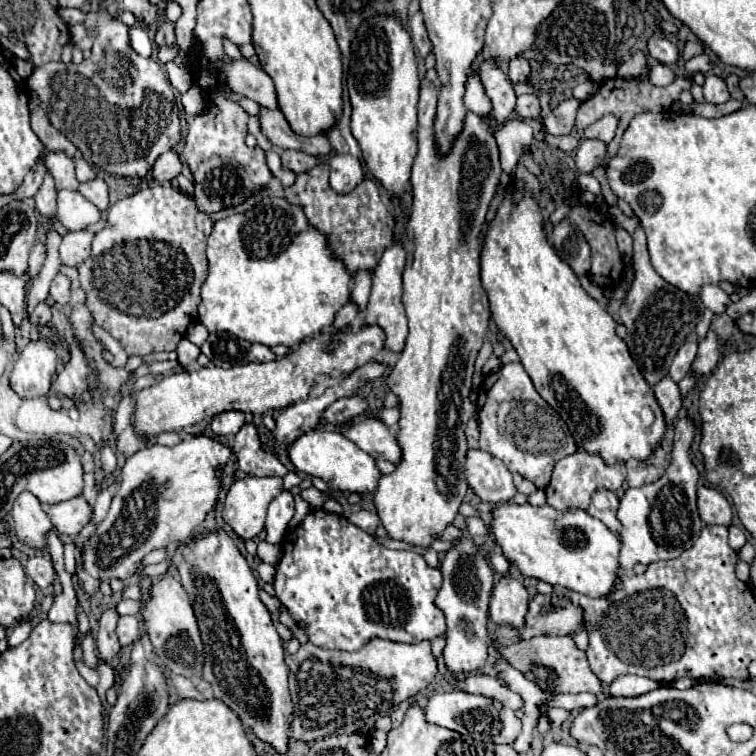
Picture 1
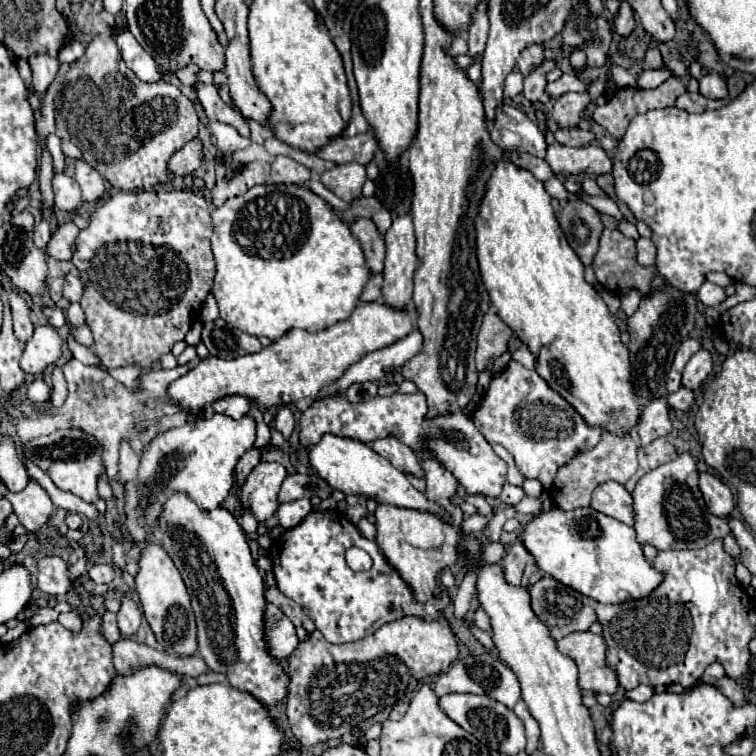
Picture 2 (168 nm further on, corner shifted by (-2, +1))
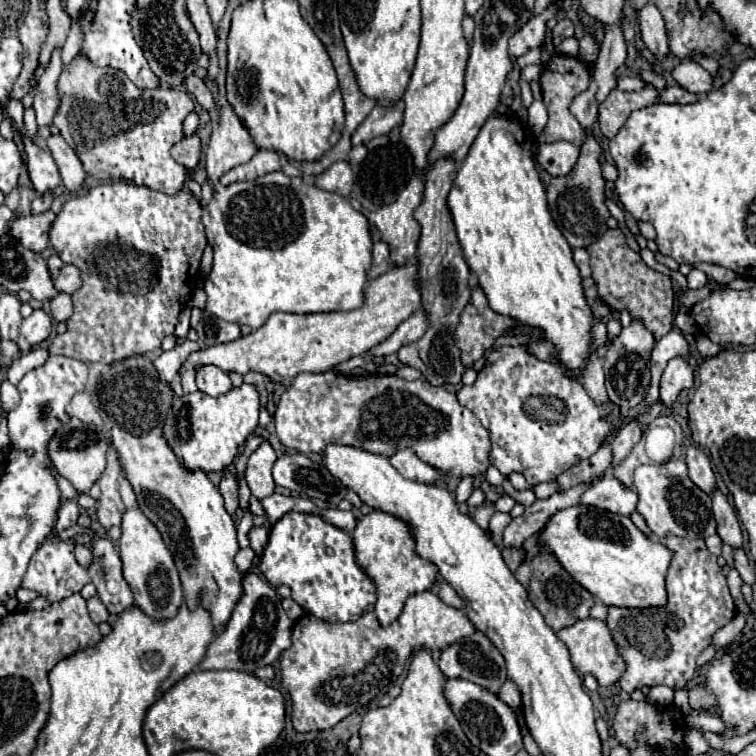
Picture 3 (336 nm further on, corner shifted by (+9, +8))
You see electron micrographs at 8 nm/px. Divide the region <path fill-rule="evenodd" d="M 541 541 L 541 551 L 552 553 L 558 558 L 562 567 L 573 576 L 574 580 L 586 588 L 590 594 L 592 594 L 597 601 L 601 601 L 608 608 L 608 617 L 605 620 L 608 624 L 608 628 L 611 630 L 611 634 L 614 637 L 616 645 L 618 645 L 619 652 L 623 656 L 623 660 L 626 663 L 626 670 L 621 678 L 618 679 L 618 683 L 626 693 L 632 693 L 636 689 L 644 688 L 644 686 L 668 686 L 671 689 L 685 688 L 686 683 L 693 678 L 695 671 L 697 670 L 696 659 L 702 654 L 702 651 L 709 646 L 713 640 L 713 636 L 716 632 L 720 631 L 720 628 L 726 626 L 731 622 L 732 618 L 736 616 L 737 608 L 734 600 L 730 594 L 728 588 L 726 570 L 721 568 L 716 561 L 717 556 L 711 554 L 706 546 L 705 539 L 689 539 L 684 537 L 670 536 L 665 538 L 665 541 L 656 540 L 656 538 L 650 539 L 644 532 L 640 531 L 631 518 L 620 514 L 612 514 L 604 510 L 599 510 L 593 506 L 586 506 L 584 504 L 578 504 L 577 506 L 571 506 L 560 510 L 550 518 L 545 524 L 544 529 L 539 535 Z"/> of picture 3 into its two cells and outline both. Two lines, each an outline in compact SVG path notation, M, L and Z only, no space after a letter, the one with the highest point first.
M578 504L554 514L539 538L540 552L554 554L574 580L606 606L666 606L665 580L674 551L665 542L646 536L628 516Z
M670 536L664 542L674 551L665 580L666 606L608 608L605 621L626 663L626 670L618 679L626 693L644 686L685 688L697 670L696 659L711 644L716 632L729 624L737 613L726 584L726 570L717 564L717 556L708 551L705 539Z

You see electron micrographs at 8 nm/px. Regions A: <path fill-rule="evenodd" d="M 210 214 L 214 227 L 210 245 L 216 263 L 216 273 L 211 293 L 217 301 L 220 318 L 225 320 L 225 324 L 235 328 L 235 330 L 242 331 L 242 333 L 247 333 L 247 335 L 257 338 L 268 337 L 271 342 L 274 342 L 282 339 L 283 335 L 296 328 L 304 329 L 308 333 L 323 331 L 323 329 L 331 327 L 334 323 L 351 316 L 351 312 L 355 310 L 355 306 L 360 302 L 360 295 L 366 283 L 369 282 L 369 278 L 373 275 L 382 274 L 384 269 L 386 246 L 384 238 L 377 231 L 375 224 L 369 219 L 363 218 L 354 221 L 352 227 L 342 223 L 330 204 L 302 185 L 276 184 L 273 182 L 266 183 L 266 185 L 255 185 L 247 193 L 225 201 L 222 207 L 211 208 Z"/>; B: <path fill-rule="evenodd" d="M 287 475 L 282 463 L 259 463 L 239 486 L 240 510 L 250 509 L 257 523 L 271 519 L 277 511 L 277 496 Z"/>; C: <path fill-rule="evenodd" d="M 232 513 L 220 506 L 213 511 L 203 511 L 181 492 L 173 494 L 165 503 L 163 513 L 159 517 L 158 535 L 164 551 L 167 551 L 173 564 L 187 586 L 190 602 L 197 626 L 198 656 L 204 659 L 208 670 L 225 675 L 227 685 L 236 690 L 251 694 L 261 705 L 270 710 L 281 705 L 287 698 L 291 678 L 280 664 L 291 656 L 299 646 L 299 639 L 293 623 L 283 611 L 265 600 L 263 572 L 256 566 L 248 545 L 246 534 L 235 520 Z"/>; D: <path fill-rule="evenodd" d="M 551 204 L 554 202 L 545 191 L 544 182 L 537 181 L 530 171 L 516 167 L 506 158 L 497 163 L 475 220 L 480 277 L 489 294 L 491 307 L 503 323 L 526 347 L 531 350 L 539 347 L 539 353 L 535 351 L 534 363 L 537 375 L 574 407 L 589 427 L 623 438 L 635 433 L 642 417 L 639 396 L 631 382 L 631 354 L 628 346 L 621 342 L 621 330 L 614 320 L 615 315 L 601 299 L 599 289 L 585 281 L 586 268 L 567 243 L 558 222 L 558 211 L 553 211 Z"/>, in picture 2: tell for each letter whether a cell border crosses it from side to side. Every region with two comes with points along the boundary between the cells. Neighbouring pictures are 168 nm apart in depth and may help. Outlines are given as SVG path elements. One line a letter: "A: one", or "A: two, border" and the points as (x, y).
A: two, border (351, 227), (352, 234), (359, 244), (365, 265), (371, 275)
B: one
C: two, border (268, 603), (264, 609), (264, 634), (268, 643), (268, 649), (279, 660)
D: one

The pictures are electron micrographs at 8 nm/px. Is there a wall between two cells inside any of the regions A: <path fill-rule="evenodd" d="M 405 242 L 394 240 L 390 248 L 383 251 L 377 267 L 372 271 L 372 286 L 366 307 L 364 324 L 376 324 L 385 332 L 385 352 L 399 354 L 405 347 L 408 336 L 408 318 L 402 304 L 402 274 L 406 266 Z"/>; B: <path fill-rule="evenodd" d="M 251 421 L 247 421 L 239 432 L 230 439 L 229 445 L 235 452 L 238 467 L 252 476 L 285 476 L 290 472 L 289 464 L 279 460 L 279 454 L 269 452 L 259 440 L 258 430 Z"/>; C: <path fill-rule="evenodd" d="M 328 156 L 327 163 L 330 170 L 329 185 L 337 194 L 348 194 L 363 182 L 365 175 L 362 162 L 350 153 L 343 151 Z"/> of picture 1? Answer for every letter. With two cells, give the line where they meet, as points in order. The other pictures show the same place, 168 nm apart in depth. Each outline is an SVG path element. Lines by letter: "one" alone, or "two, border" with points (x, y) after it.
A: one
B: one
C: one

